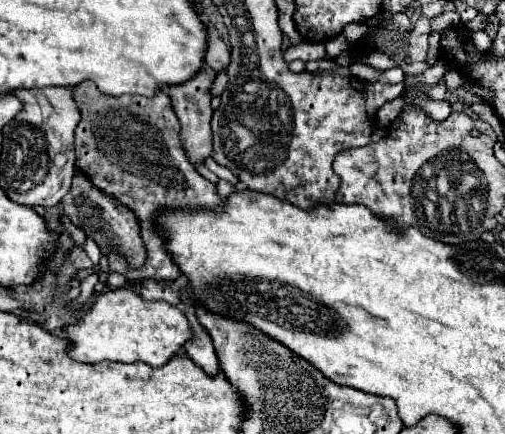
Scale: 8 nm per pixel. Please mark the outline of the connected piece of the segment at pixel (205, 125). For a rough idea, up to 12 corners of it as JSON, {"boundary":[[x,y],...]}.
{"boundary":[[216,73],[168,89],[192,163],[212,155],[208,91]]}

